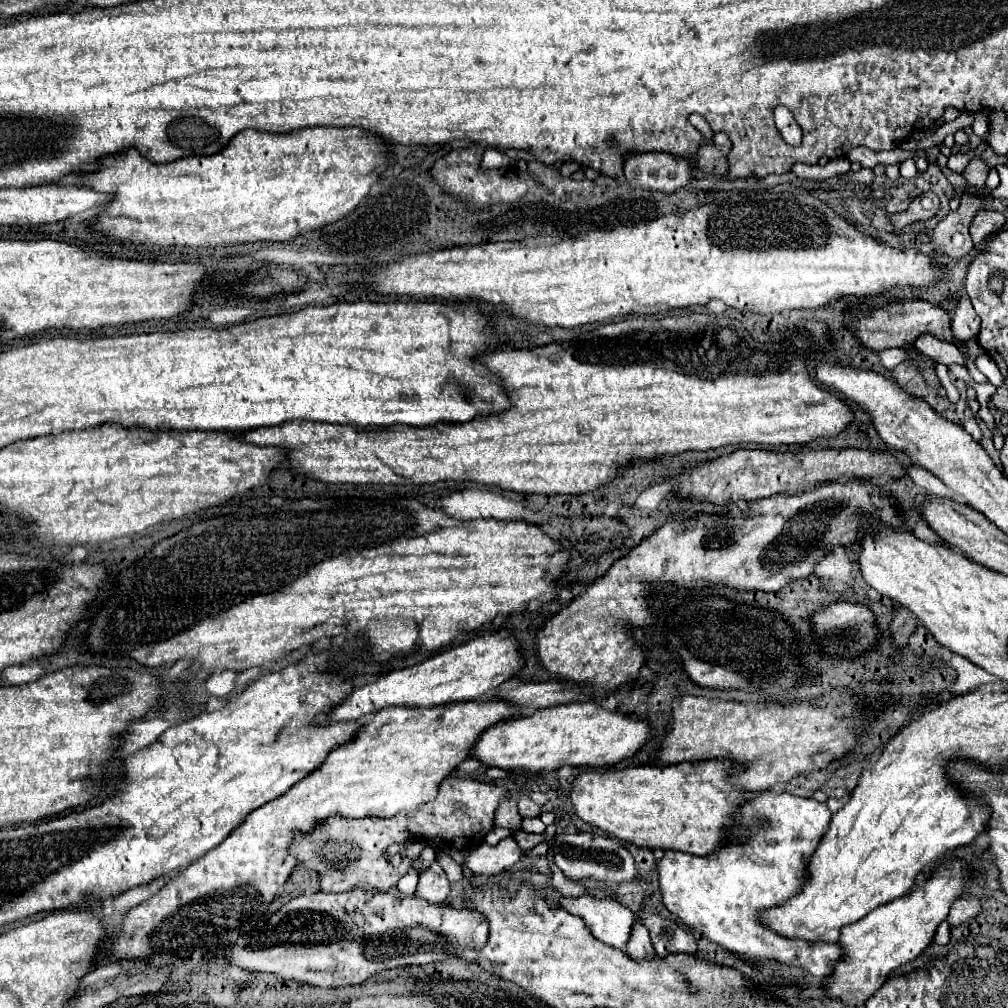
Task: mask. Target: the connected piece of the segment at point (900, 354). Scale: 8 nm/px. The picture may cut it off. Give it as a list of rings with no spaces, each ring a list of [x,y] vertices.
[[[891,348],[878,352],[881,364],[893,370],[898,364],[910,361],[913,357],[902,348]]]

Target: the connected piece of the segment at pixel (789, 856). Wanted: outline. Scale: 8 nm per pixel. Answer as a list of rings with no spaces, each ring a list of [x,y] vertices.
[[[786,792],[758,794],[738,812],[740,824],[736,832],[748,834],[748,842],[732,840],[706,856],[674,850],[664,852],[658,860],[664,906],[686,926],[698,930],[728,952],[746,954],[758,960],[776,960],[826,980],[832,976],[834,964],[842,958],[840,944],[786,938],[760,924],[760,912],[784,904],[802,890],[808,878],[808,862],[814,856],[820,838],[826,834],[830,818],[832,814],[826,804],[820,804],[814,798],[798,798]]]

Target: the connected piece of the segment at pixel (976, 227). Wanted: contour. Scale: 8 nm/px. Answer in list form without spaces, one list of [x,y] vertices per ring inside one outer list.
[[[980,210],[972,222],[972,240],[976,246],[980,246],[988,236],[992,236],[994,232],[1000,232],[1006,224],[1006,218],[1002,212],[996,210]]]

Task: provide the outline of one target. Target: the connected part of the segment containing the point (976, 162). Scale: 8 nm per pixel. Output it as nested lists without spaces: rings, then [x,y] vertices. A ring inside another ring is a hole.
[[[972,158],[962,176],[968,180],[968,186],[970,188],[980,190],[980,188],[984,188],[984,182],[986,182],[988,172],[990,172],[990,166],[982,158]]]

